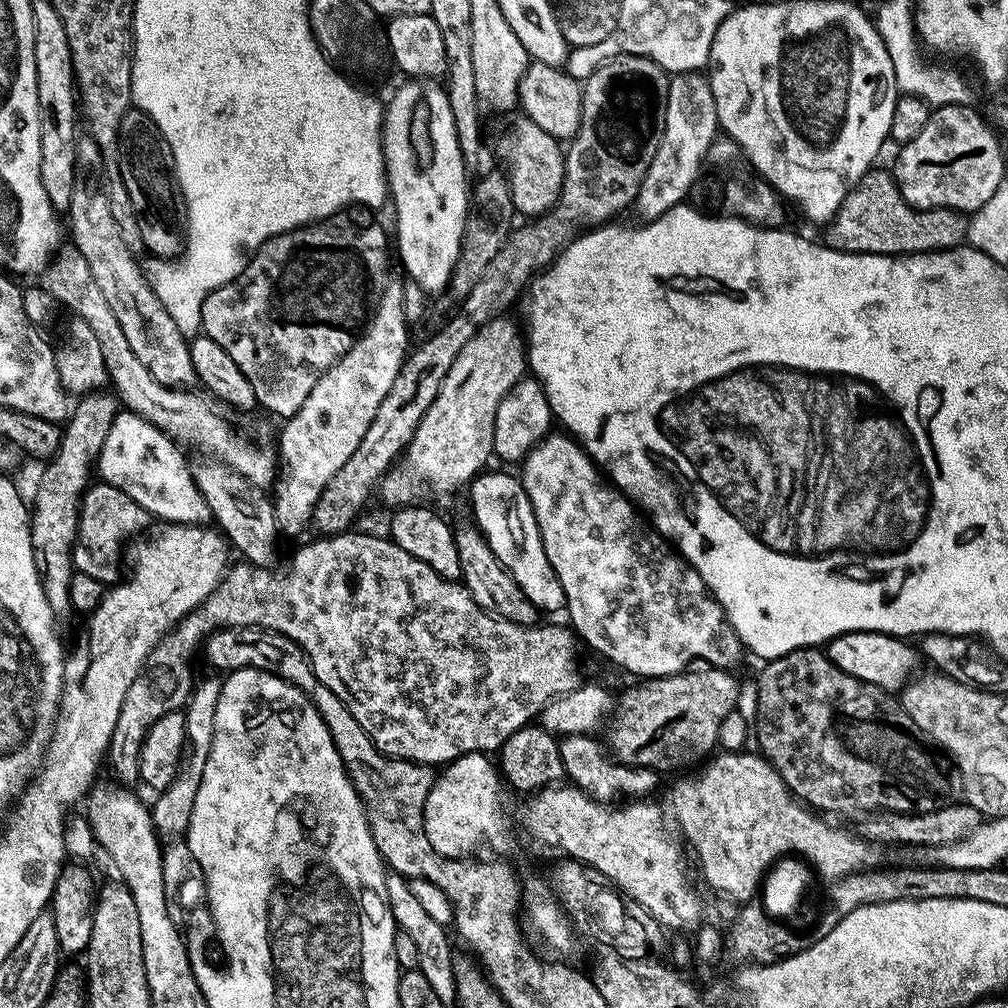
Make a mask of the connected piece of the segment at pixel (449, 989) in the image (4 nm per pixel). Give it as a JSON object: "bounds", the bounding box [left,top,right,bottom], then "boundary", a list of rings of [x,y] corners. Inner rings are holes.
{"bounds":[382,874,456,1006],"boundary":[[[388,874],[388,877],[383,877],[382,891],[388,901],[388,909],[392,912],[392,917],[396,919],[397,929],[401,932],[405,932],[410,936],[410,942],[416,947],[416,963],[418,965],[418,971],[426,978],[426,982],[430,984],[434,994],[445,1006],[451,1005],[456,1000],[456,979],[454,978],[454,970],[452,969],[452,953],[448,950],[448,936],[446,933],[445,925],[439,924],[436,921],[435,915],[431,911],[428,912],[424,909],[424,904],[418,897],[412,893],[413,886],[403,876],[397,874]]]}

